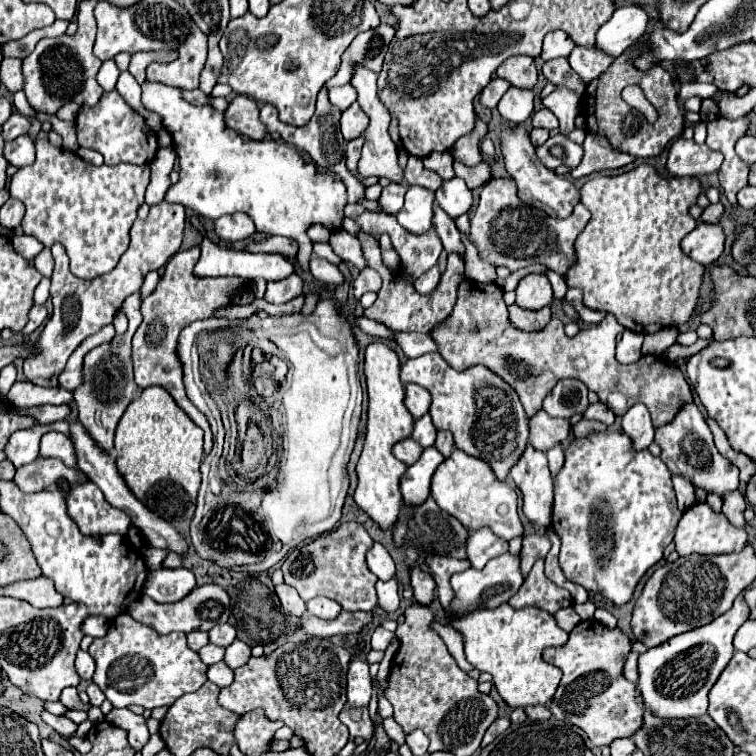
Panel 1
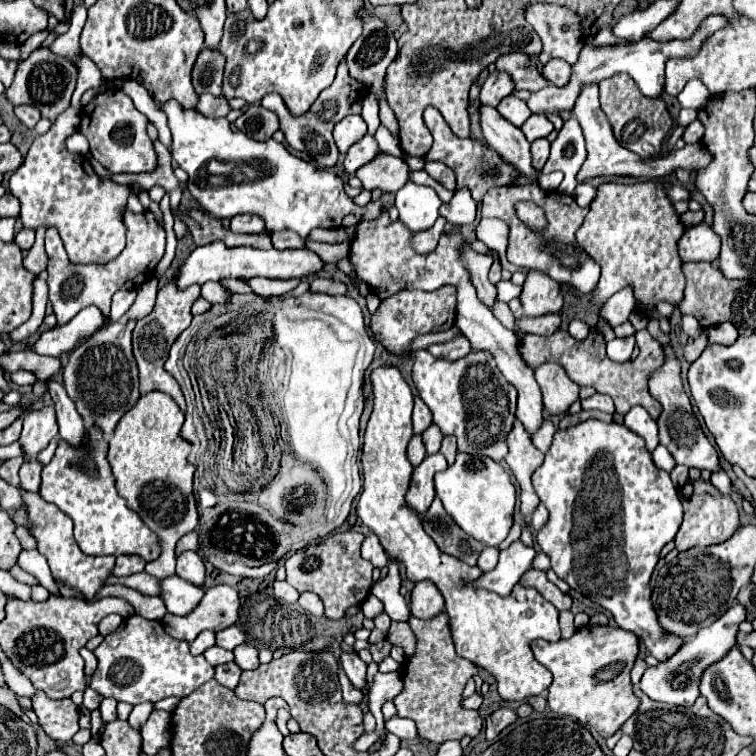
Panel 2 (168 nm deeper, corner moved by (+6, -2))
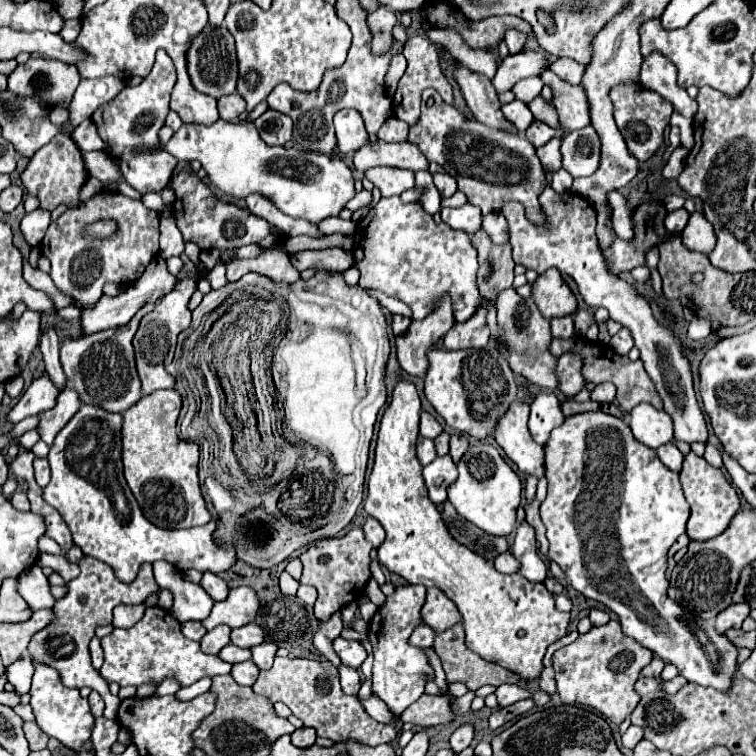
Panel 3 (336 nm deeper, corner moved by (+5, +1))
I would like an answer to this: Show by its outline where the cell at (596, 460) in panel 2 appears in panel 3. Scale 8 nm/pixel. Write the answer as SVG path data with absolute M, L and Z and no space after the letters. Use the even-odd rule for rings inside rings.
M602 411L566 417L564 423L550 433L544 453L548 495L540 505L540 515L550 541L548 557L562 567L578 593L612 609L628 637L636 639L660 659L674 663L688 681L726 691L736 673L738 649L720 635L710 621L688 613L680 603L668 597L668 549L680 533L686 531L686 521L690 517L678 473L670 471L658 459L656 451L638 443L624 419Z

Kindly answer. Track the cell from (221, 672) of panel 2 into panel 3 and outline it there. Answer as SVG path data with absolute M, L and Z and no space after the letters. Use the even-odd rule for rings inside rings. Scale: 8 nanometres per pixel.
M244 661L244 663L236 663L232 669L232 677L234 681L238 681L238 685L254 685L254 681L258 679L258 665L254 661Z

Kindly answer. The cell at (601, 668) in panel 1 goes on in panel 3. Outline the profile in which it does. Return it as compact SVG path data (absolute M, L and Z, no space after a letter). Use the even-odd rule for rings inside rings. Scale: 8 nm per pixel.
M608 621L602 627L592 627L586 635L554 653L554 669L560 699L568 705L588 705L598 709L614 723L622 723L638 705L640 695L634 691L634 683L640 671L652 661L652 653L642 649L638 641L626 637L618 621Z

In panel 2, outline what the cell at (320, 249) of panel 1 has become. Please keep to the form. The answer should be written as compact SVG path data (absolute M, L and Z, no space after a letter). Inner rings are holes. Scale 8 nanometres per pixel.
M275 232L271 234L273 248L305 248L305 240L295 232Z

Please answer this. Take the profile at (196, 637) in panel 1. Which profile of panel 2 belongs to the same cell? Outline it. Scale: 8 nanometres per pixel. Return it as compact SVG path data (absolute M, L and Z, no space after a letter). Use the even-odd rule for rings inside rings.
M205 630L205 632L201 632L193 642L191 642L191 654L193 656L197 656L197 654L203 654L209 646L213 646L215 644L215 632L209 632L209 630Z

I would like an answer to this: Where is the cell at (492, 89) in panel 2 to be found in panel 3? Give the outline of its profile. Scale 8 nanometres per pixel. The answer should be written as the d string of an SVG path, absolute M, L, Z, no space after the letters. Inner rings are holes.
M522 51L516 55L508 55L502 59L496 77L492 79L496 93L510 91L520 79L526 77L540 77L550 67L544 53L538 51Z

